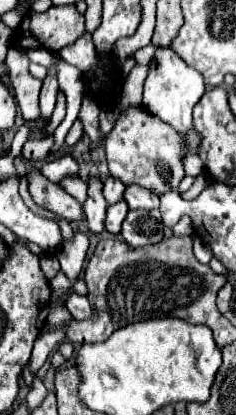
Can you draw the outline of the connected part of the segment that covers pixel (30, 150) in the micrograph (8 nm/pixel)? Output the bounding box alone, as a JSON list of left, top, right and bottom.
[21,137,53,163]

